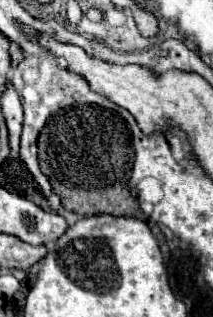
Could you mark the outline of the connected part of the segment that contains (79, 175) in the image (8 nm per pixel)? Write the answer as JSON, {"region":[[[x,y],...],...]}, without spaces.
{"region":[[[100,106],[60,110],[38,136],[38,160],[66,210],[82,216],[136,216],[136,198],[128,186],[134,164],[132,134],[118,112]]]}

